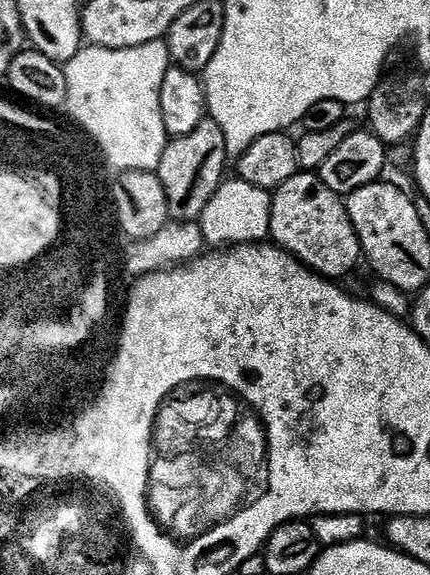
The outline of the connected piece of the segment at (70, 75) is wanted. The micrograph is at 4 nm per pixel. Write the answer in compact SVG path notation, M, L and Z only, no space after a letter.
M165 41L145 42L143 46L128 50L83 52L71 62L65 63L67 82L66 110L82 130L88 128L106 147L110 159L117 163L118 172L154 172L162 163L168 135L164 128L164 116L160 112L160 88L164 88L164 76L172 68L170 47Z

